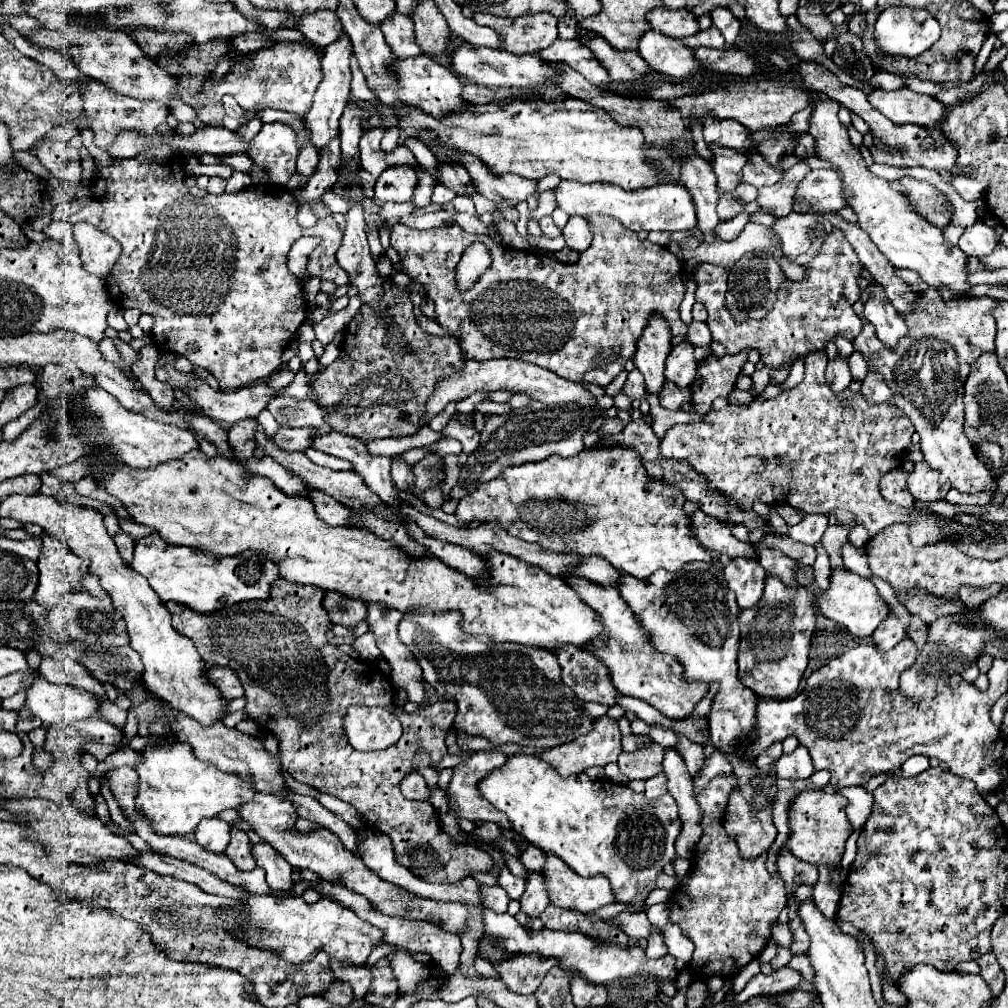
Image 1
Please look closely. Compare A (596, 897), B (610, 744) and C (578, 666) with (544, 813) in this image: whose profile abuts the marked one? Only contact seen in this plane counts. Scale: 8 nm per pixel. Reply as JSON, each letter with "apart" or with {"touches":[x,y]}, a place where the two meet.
{"A":{"touches":[581,875]},"B":{"touches":[554,768]},"C":"apart"}

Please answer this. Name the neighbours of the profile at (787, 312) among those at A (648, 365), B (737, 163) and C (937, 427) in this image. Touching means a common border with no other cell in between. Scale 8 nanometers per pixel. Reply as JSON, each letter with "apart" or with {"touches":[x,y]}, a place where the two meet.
{"A":"apart","B":"apart","C":{"touches":[859,332]}}

